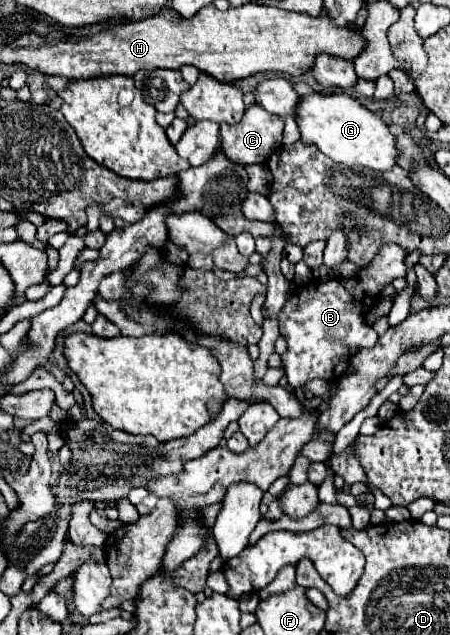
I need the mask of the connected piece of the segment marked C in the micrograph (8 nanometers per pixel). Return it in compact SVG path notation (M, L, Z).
M251 104L245 110L243 120L237 126L225 126L221 124L219 128L219 136L221 136L221 152L235 164L261 164L265 162L271 152L281 146L281 136L283 136L283 118L273 116L269 112L265 112L261 106Z

